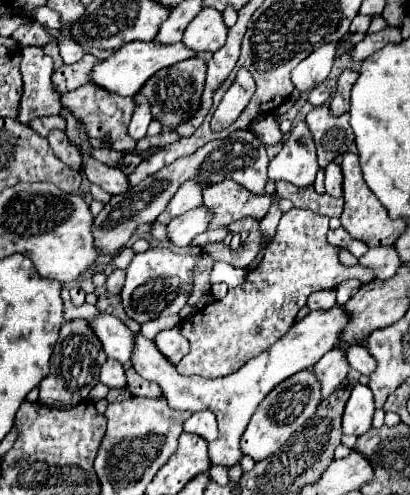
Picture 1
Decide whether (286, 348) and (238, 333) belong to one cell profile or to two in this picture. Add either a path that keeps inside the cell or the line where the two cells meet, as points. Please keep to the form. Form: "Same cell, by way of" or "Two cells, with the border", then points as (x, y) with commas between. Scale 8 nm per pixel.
Two cells, with the border (233, 373), (244, 366), (248, 360), (253, 360), (262, 352), (268, 350), (268, 348), (271, 348), (272, 344), (281, 340), (295, 322)

